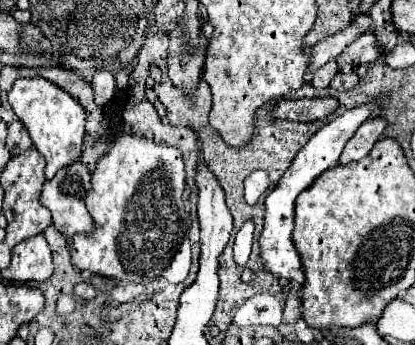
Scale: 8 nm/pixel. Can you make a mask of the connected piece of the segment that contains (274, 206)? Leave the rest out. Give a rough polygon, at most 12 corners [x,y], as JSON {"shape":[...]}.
{"shape":[[367,102],[325,124],[265,198],[261,262],[291,280],[295,200],[383,106]]}

